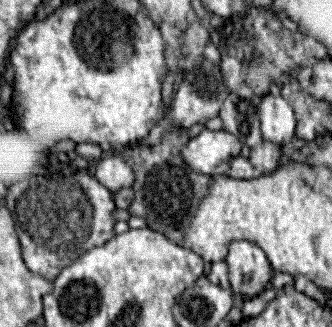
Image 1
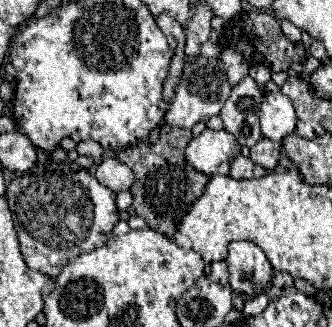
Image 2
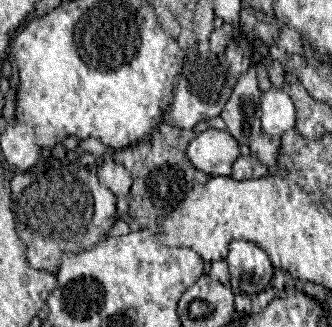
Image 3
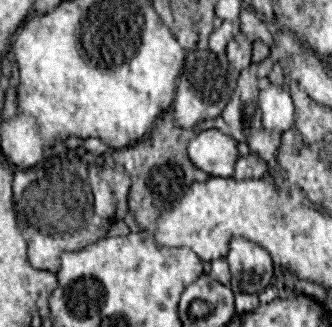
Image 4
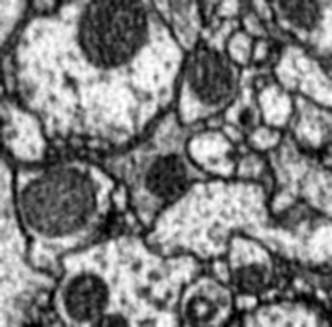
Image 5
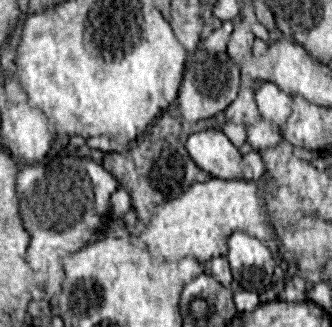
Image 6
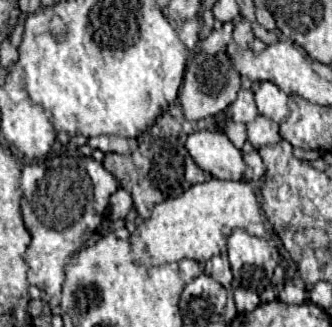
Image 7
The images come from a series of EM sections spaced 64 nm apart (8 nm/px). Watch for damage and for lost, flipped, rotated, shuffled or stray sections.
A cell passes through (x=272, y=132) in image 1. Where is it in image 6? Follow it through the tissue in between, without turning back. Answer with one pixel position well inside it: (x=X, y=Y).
(x=274, y=106)

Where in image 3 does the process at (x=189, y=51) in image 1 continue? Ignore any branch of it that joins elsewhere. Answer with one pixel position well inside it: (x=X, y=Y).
(x=203, y=24)

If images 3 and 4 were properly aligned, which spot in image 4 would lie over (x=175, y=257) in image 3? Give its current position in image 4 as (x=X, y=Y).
(x=175, y=257)

